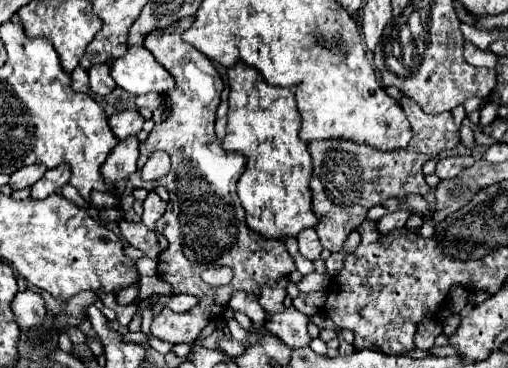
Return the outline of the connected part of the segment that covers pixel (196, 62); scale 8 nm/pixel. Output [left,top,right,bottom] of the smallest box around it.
[129,20,295,344]

